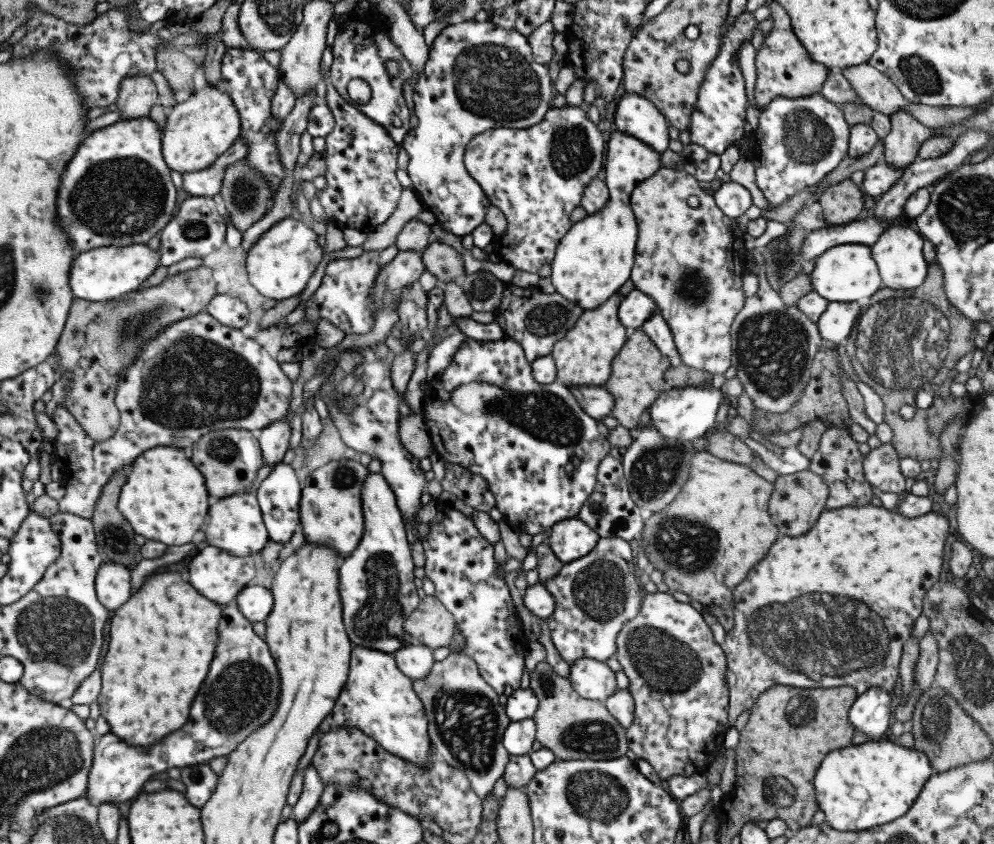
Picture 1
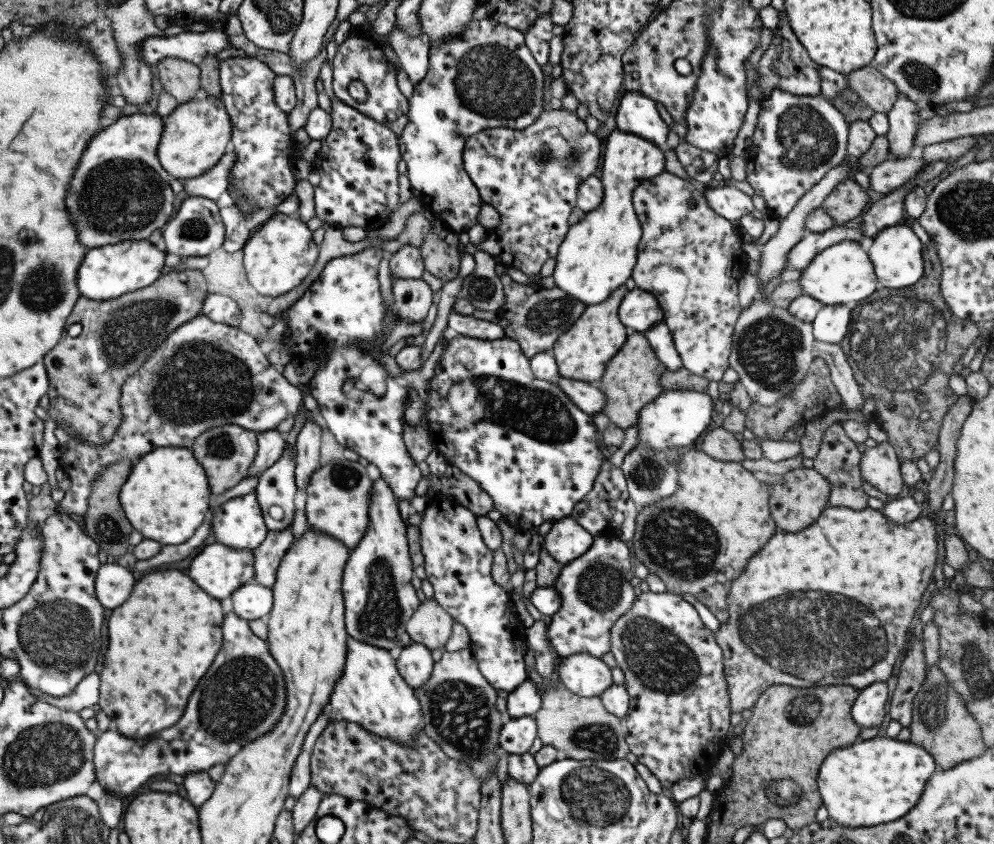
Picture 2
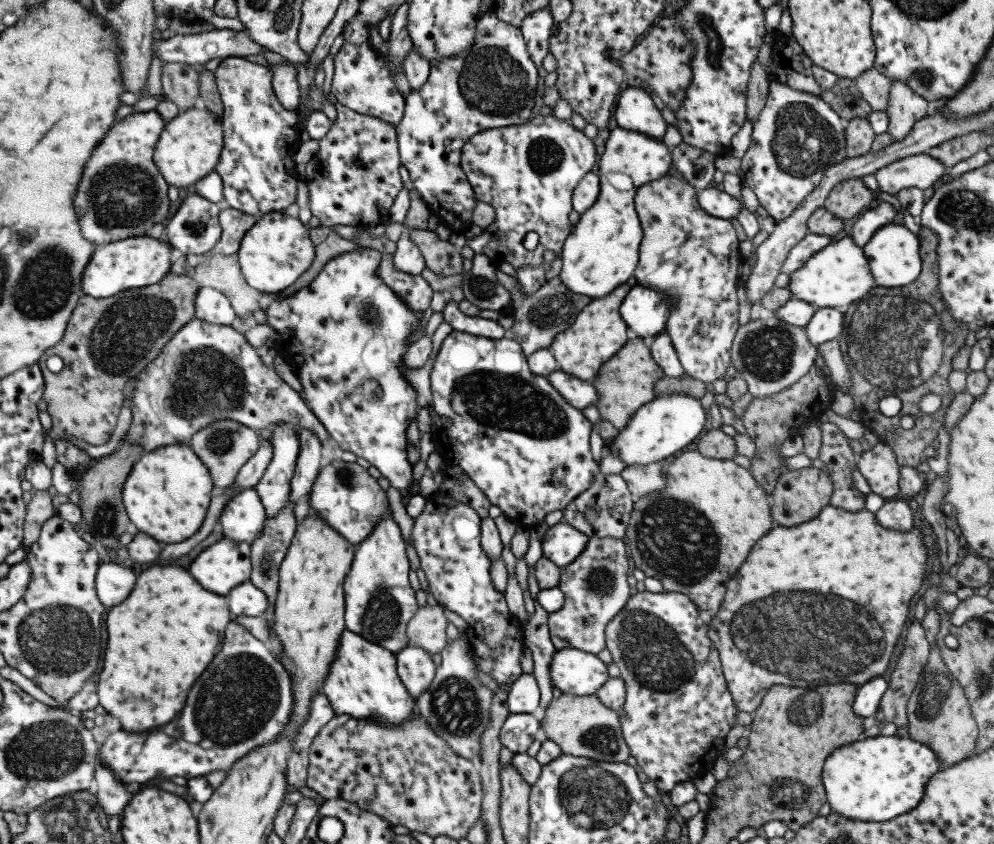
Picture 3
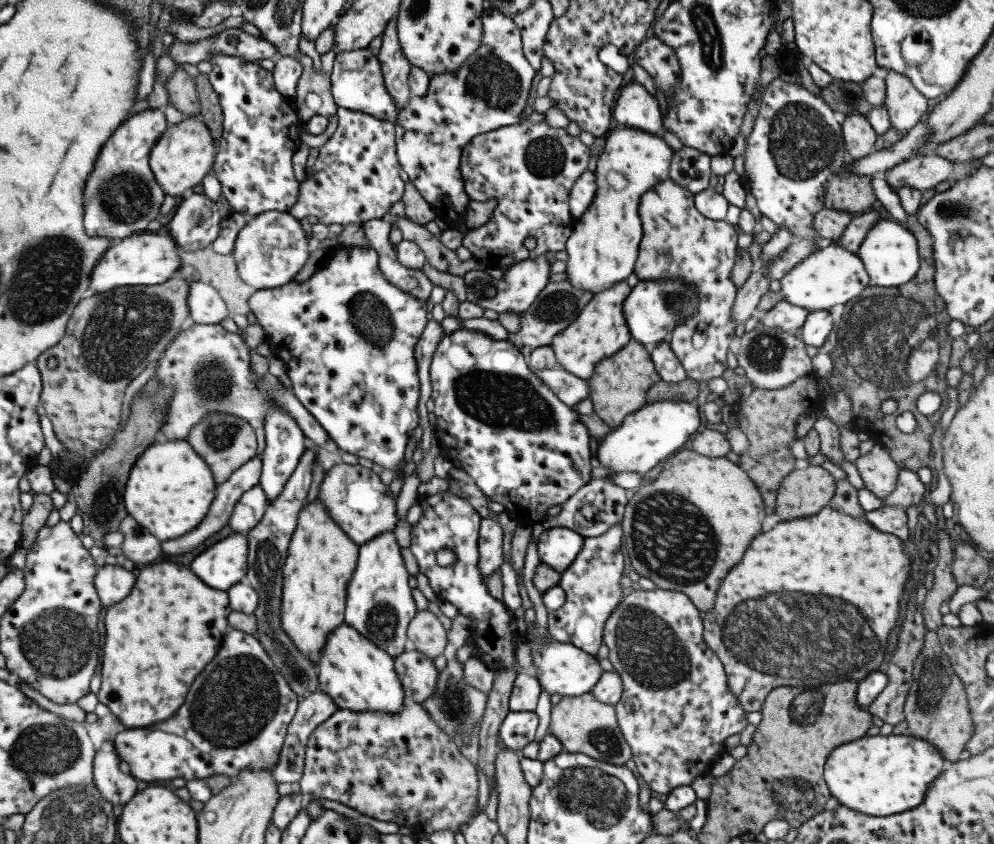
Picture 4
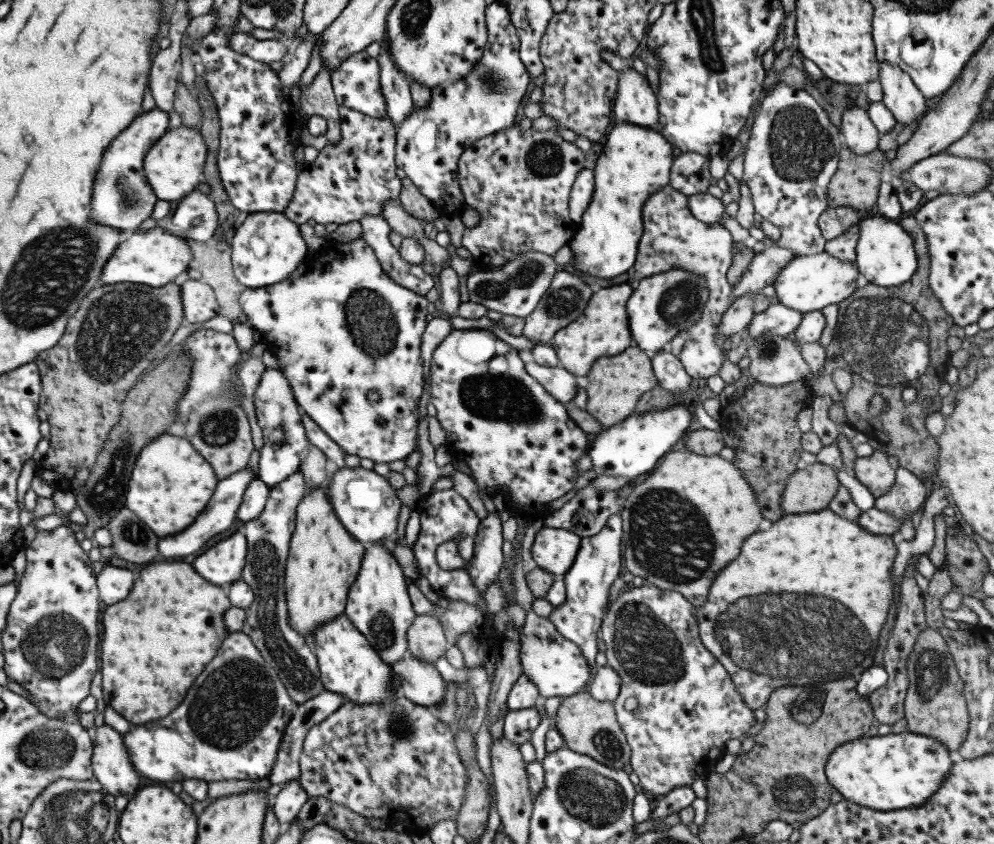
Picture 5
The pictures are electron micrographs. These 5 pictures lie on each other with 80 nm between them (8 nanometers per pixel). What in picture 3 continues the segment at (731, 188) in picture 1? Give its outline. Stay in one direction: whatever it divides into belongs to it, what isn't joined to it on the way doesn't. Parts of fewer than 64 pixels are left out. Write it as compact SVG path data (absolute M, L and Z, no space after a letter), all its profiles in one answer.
M717 188L697 190L697 203L699 208L703 209L709 216L717 219L730 220L739 214L739 210L745 209L743 198L735 200L726 194L720 192Z

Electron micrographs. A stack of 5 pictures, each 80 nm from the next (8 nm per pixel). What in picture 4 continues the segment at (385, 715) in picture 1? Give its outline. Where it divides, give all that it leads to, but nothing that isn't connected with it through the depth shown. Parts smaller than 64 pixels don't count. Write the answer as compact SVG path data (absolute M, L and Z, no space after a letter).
M344 623L339 624L337 629L329 632L315 664L318 690L331 697L337 709L372 710L385 714L399 712L406 698L393 663L393 658L383 650L378 650L355 629Z

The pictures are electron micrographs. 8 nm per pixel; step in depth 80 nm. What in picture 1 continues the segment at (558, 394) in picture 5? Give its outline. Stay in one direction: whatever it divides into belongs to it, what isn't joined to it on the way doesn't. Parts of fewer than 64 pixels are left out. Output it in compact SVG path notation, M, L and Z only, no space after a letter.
M579 385L567 388L589 417L599 421L611 416L613 399L602 386Z

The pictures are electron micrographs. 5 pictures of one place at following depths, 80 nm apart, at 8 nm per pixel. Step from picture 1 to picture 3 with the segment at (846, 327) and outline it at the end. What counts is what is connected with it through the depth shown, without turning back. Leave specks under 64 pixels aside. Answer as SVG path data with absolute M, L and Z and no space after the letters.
M817 308L804 326L805 336L813 346L837 338L842 331L843 313L834 308Z

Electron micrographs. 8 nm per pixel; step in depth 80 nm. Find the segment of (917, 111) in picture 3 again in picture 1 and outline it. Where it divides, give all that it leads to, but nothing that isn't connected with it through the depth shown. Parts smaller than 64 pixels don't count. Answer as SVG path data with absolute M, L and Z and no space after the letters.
M898 109L888 115L890 130L882 139L883 160L881 162L901 170L917 160L919 146L935 135L931 128L922 126L909 113Z

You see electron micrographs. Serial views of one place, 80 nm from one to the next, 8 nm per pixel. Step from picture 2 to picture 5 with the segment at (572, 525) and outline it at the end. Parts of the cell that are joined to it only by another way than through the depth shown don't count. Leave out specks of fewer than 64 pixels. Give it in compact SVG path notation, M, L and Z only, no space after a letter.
M542 526L533 537L530 555L537 568L564 576L579 548L581 537L563 528Z

